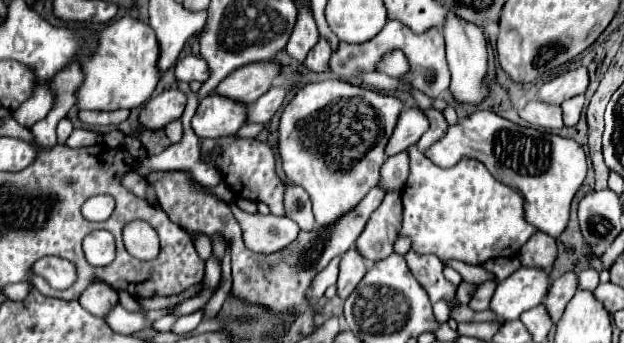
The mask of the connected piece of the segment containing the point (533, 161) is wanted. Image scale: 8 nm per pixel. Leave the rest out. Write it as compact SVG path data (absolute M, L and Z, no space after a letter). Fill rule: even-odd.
M477 110L455 126L449 126L445 136L425 150L425 156L443 168L451 168L461 158L471 156L481 160L499 182L515 190L519 190L521 182L525 220L553 238L565 230L571 200L587 174L587 156L575 140L517 126L489 110Z

